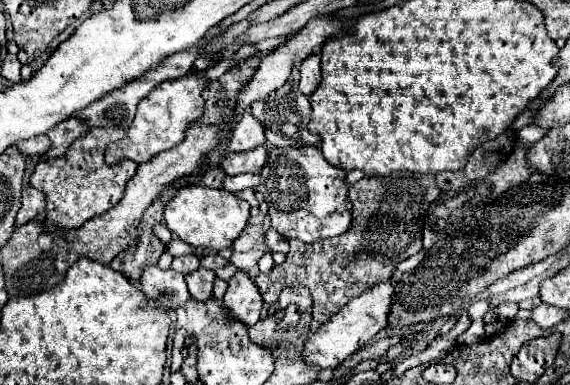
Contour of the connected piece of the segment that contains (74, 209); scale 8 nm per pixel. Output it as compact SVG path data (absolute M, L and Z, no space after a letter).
M98 127L88 131L86 135L78 137L68 151L58 159L40 161L30 177L30 185L40 189L46 197L46 223L48 227L60 229L78 229L88 219L102 215L104 211L112 209L124 195L126 183L136 173L134 161L122 161L120 165L106 165L104 163L104 149L112 141L120 141L126 137L126 131L120 127Z

